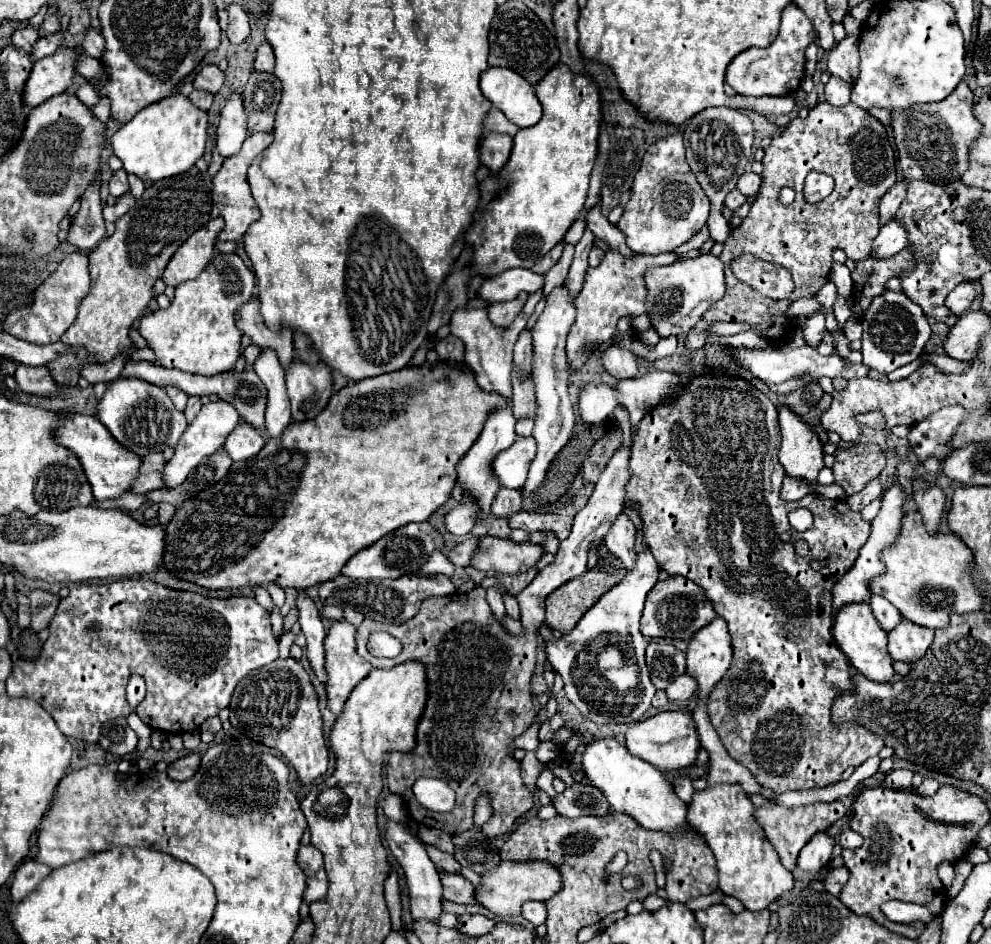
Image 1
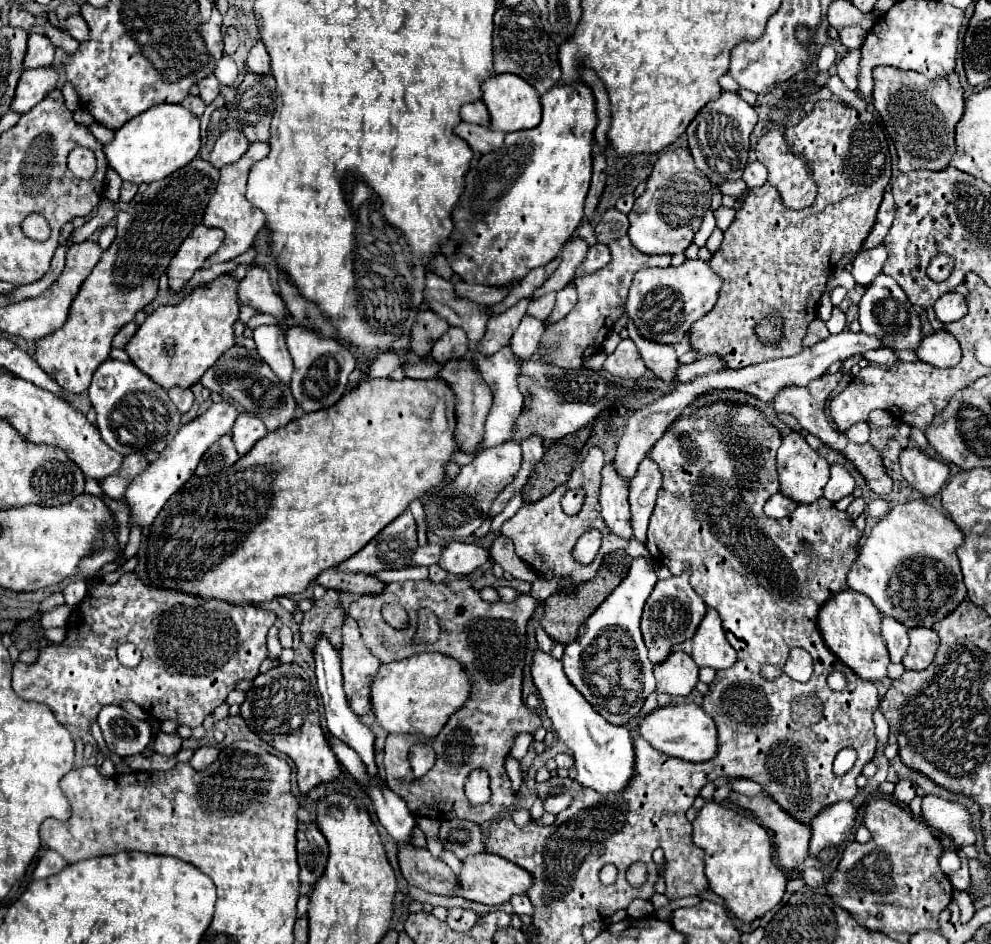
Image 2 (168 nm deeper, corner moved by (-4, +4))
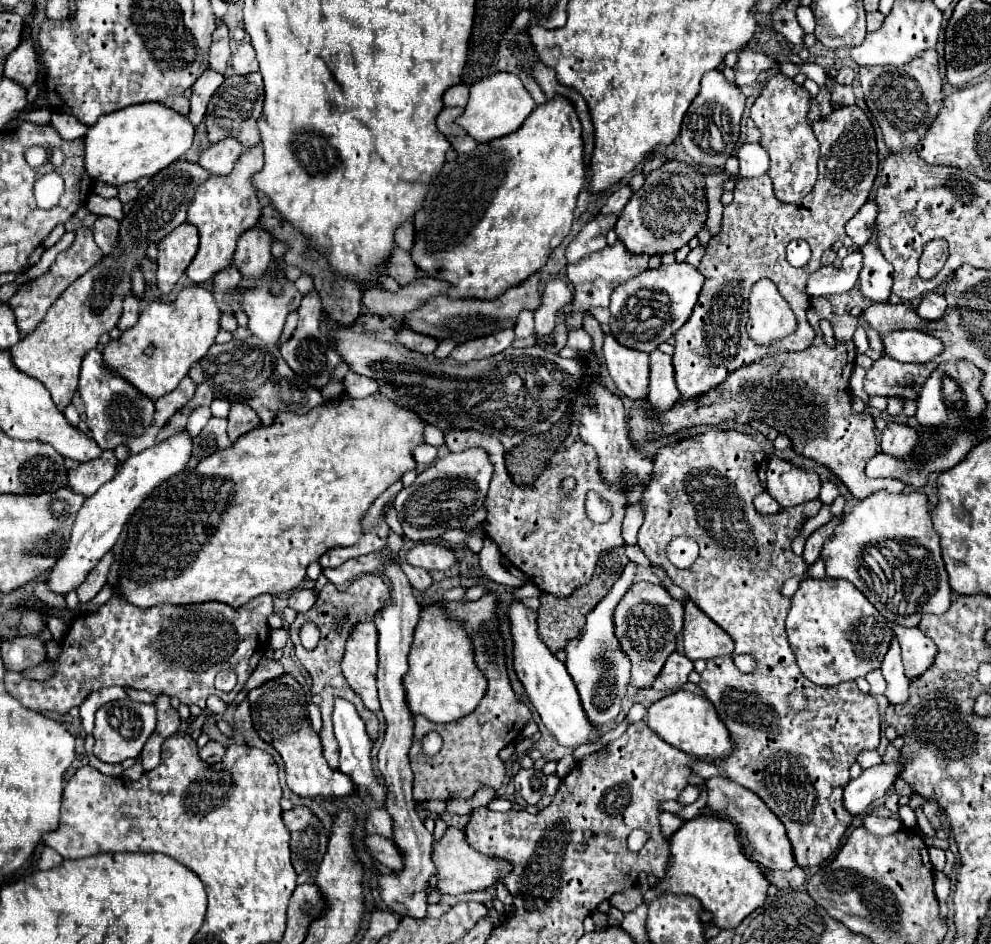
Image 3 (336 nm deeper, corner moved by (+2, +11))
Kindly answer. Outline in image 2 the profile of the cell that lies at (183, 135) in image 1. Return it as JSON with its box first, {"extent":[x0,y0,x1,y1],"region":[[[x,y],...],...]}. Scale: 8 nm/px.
{"extent":[103,104,201,184],"region":[[[161,104],[129,120],[123,128],[115,130],[111,142],[103,144],[105,160],[125,182],[149,184],[165,178],[171,172],[189,164],[201,148],[201,124],[197,116],[191,116],[181,104]]]}

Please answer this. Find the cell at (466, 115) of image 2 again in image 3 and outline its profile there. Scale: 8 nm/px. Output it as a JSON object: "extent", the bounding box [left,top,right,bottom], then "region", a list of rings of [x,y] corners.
{"extent":[443,85,469,109],"region":[[[455,85],[453,89],[447,89],[447,93],[443,97],[445,107],[461,107],[461,109],[465,109],[467,101],[469,101],[469,87],[467,85]]]}

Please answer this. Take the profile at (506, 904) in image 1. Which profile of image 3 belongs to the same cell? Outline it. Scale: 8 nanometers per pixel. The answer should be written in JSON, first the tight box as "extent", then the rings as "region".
{"extent":[433,827,513,895],"region":[[[447,827],[445,835],[435,845],[433,859],[435,859],[435,867],[437,867],[437,877],[439,877],[437,885],[439,885],[441,893],[449,893],[449,895],[463,895],[463,893],[471,893],[471,891],[489,889],[513,871],[513,865],[509,861],[499,859],[499,857],[489,857],[489,855],[475,851],[469,845],[467,835],[457,827]]]}

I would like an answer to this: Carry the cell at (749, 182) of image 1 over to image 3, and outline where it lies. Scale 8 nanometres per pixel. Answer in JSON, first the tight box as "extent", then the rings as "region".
{"extent":[737,143,769,177],"region":[[[745,143],[739,149],[737,159],[741,177],[761,177],[769,169],[769,155],[759,143]]]}

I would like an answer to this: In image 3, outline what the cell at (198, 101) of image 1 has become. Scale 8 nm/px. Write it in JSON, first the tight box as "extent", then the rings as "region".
{"extent":[165,97,189,115],"region":[[[167,97],[165,99],[165,105],[167,107],[171,107],[171,109],[175,109],[177,113],[181,113],[181,115],[189,115],[189,99],[187,97]]]}

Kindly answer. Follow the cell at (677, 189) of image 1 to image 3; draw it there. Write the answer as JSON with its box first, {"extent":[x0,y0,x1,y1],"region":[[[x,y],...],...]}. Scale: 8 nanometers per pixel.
{"extent":[615,159,707,255],"region":[[[667,159],[661,169],[655,169],[655,171],[651,171],[651,175],[647,175],[645,185],[629,199],[621,217],[615,223],[615,233],[631,253],[663,255],[663,253],[677,251],[685,243],[689,243],[689,239],[695,237],[699,233],[699,229],[705,225],[705,219],[707,219],[705,175],[683,161]]]}

